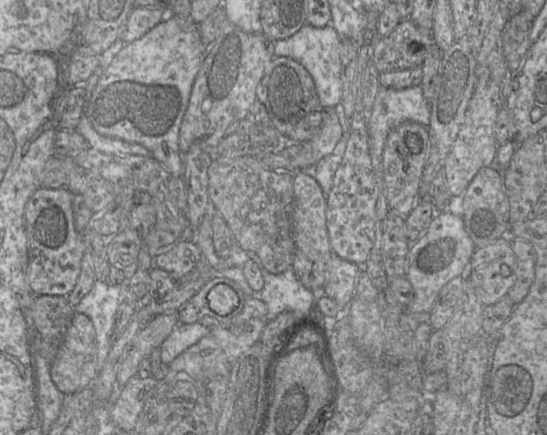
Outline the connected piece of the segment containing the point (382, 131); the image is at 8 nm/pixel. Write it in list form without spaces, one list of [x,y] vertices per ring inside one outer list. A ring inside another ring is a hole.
[[[416,85],[403,89],[380,87],[373,107],[369,112],[369,120],[368,120],[370,156],[375,175],[376,188],[378,192],[376,202],[377,222],[378,220],[382,221],[384,219],[384,216],[386,216],[388,213],[387,210],[388,200],[386,198],[386,185],[383,178],[383,165],[382,165],[383,152],[387,141],[387,137],[394,127],[405,121],[417,122],[422,125],[428,126],[430,115],[431,115],[431,106],[423,95],[421,85]]]

